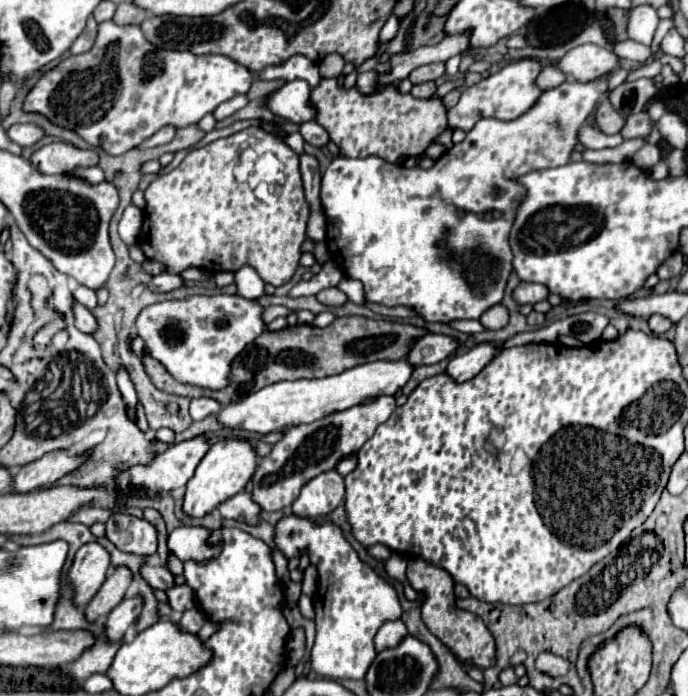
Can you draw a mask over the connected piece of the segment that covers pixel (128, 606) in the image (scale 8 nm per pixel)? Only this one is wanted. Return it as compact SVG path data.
M141 595L123 599L107 617L107 623L105 623L107 625L107 629L105 629L107 637L111 641L119 641L125 635L127 627L139 617L141 609L143 609L143 597Z

